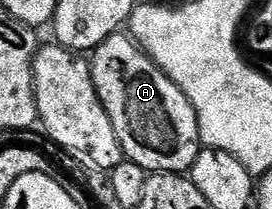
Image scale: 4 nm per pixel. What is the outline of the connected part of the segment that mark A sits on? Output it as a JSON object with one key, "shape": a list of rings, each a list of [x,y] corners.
{"shape":[[[127,34],[110,36],[101,46],[95,49],[90,57],[91,77],[97,90],[97,98],[101,98],[101,106],[107,108],[109,118],[113,122],[113,130],[117,134],[117,142],[121,142],[126,159],[141,166],[148,174],[157,172],[190,173],[201,149],[199,139],[199,119],[195,107],[189,98],[155,63],[150,56]]]}

